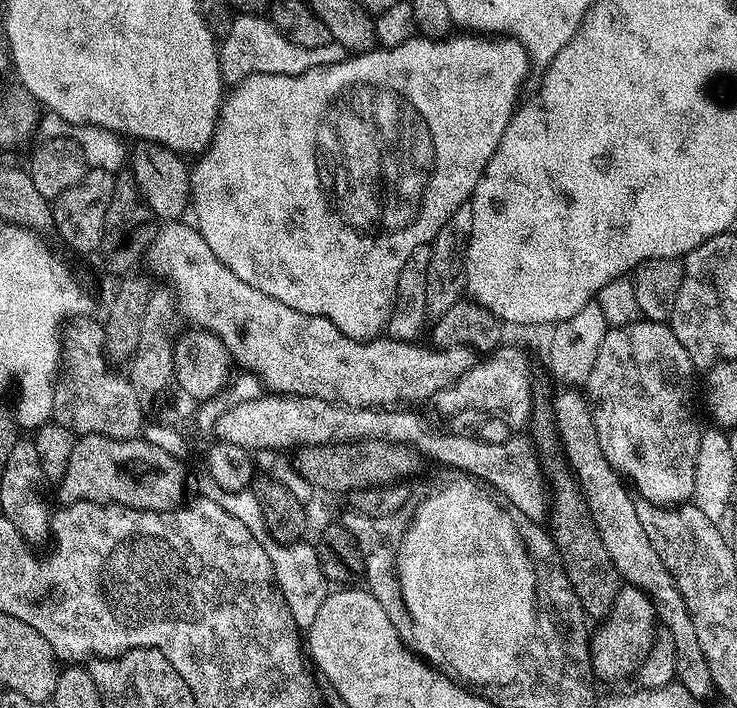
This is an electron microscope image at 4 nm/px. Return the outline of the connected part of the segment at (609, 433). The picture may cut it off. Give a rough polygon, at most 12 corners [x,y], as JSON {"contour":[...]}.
{"contour":[[667,323],[609,327],[598,442],[647,503],[694,497],[698,380]]}

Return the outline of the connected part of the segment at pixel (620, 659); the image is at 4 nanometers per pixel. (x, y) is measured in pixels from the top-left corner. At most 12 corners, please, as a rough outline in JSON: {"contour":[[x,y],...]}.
{"contour":[[621,587],[590,636],[597,681],[639,673],[656,641],[652,599]]}

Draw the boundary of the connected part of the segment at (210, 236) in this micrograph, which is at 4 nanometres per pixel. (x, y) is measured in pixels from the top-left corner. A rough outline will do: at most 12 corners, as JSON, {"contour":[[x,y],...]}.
{"contour":[[413,38],[225,95],[191,215],[377,339],[530,74]]}

